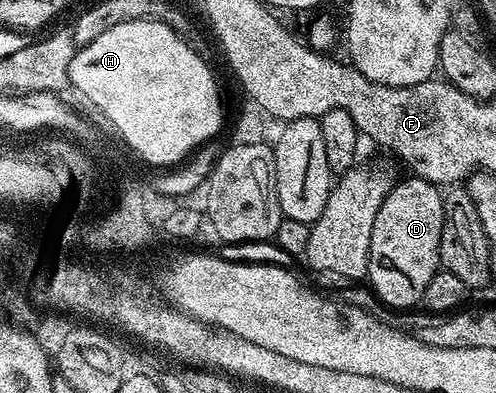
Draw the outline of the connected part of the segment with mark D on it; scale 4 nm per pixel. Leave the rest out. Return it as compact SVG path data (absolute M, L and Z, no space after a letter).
M408 177L400 183L396 182L391 192L383 199L381 209L377 213L377 221L373 221L373 237L369 245L369 265L367 279L373 290L379 294L383 303L391 307L411 307L418 304L425 293L425 285L433 281L436 271L440 270L439 246L441 245L441 229L443 228L444 192L429 180Z

